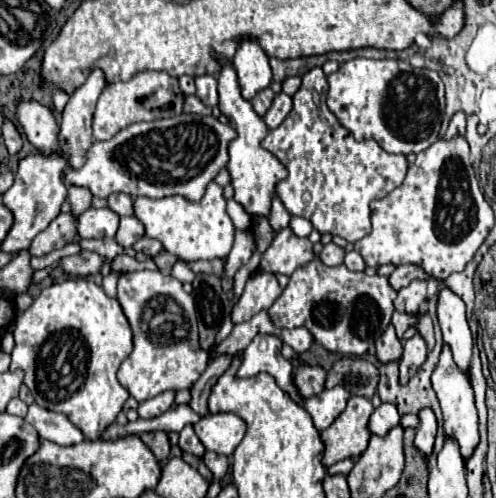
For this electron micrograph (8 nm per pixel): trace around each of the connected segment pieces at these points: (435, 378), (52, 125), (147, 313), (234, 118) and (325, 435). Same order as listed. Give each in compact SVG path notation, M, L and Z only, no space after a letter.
M444 344L438 366L432 372L432 384L434 384L434 392L440 400L440 406L442 406L446 436L456 438L458 444L460 444L462 456L470 458L472 450L478 444L478 414L476 414L476 408L474 408L474 392L472 392L472 384L470 384L468 374L464 374L464 370L460 370L456 366L456 362L452 358L452 352L448 350L448 344Z
M20 102L16 114L26 138L38 148L38 152L50 154L52 150L58 150L58 140L54 134L58 132L58 126L54 114L46 106L38 102Z
M142 270L142 272L120 274L118 302L134 332L134 350L122 362L118 370L118 380L130 392L130 396L134 396L138 402L144 402L166 390L174 390L174 392L188 390L206 370L206 366L210 364L210 358L236 354L244 350L256 334L276 332L268 314L258 312L252 320L236 324L232 334L226 340L222 340L218 346L214 346L212 350L204 350L198 342L194 298L184 292L182 282L162 272Z
M230 62L224 64L224 68L218 74L218 94L220 94L220 110L222 114L228 116L230 126L238 132L238 136L230 142L228 152L230 152L230 162L228 162L228 172L232 176L232 186L236 190L234 198L244 206L244 210L252 216L252 228L258 224L260 218L268 218L270 206L272 206L272 196L276 194L276 186L280 180L288 176L286 166L266 148L262 148L262 138L268 132L266 122L254 112L252 104L240 96L240 86L236 72Z
M352 396L346 410L334 420L334 424L320 432L326 446L322 464L328 468L344 458L358 458L370 440L368 420L374 406L364 396Z

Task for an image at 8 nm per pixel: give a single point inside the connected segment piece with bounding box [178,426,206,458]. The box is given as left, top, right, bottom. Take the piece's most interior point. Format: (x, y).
(189, 442)

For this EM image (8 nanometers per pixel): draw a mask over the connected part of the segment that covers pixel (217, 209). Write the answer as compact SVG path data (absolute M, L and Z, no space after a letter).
M210 182L200 202L188 202L182 196L170 198L136 198L134 216L146 226L146 236L164 244L164 250L184 262L226 258L234 244L234 222L226 212L226 198L216 182Z

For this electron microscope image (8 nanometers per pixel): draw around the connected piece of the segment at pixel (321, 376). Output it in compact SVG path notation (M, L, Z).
M298 366L294 382L300 390L300 394L304 398L312 398L316 394L320 394L320 390L324 390L324 382L326 382L326 372L320 366Z

